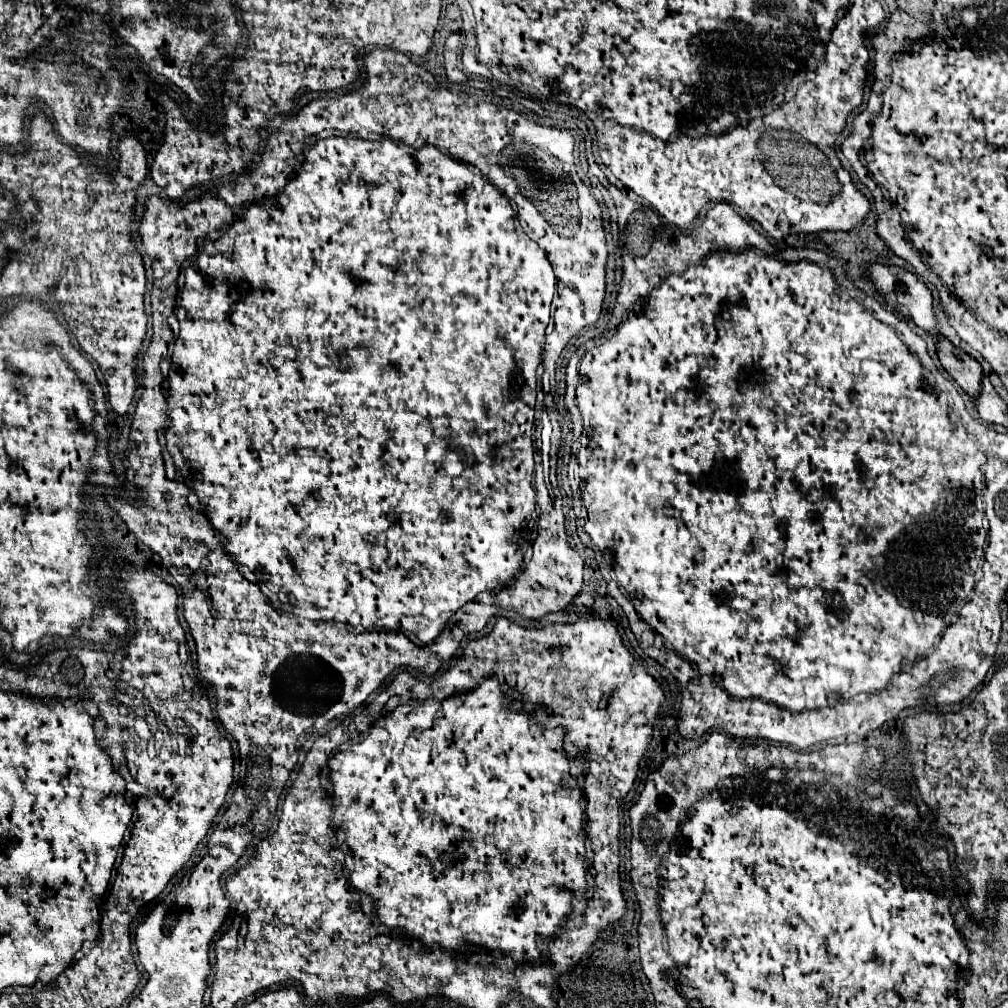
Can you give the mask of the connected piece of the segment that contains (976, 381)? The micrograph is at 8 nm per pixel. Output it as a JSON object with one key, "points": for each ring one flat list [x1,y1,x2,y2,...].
{"points":[[941,339,937,343,937,355,945,371,959,383,959,387,967,395,977,397,977,389,981,389,981,377,983,377,981,365,947,339]]}

